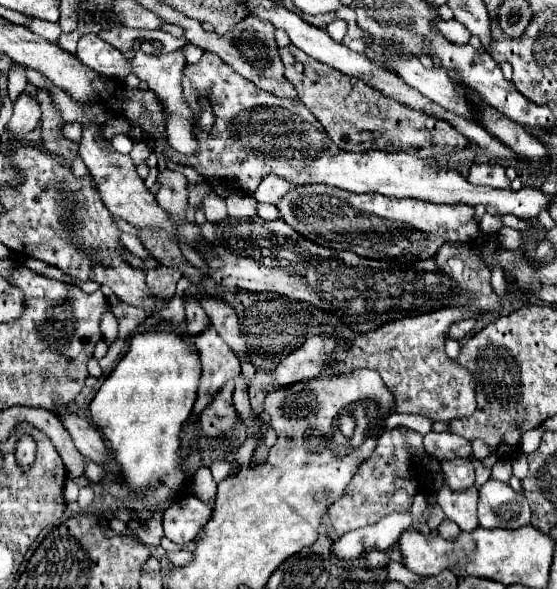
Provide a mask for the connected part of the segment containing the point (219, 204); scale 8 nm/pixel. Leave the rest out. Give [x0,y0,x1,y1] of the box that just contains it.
[202,191,226,221]

